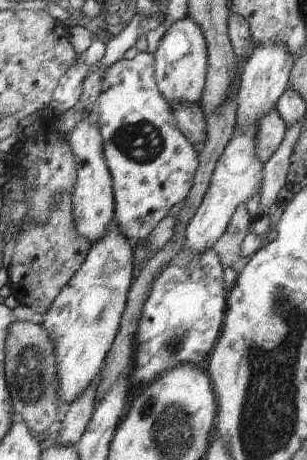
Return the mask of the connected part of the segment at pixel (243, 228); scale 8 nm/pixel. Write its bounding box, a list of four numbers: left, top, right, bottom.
[213,203,253,267]

